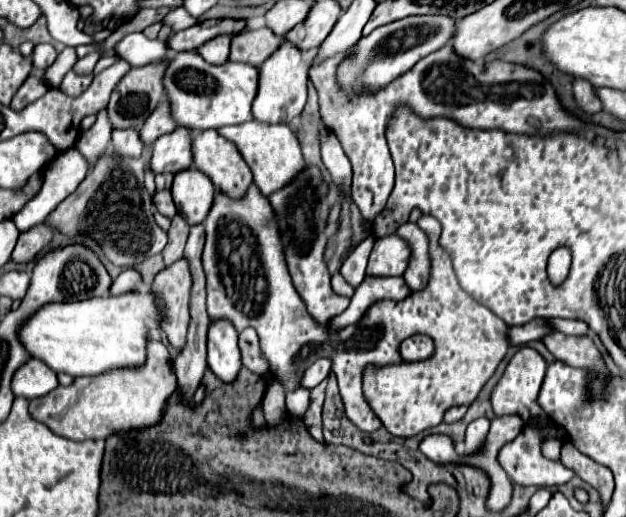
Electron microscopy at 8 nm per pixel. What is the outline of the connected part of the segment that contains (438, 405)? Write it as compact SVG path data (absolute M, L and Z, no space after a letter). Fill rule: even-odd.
M205 130L205 132L199 132L199 134L193 136L191 150L193 150L193 168L197 168L197 170L201 170L203 174L207 174L207 176L211 178L211 182L215 184L215 188L223 190L223 192L217 192L217 196L215 196L215 200L213 200L213 208L209 210L209 216L207 216L205 222L203 222L205 234L207 234L207 242L205 242L205 250L203 250L203 270L205 270L205 276L207 276L207 312L209 312L209 320L211 320L211 322L213 322L213 320L229 320L229 322L235 326L237 332L243 330L243 328L247 328L247 326L255 328L257 334L259 334L259 340L261 340L261 354L263 354L265 360L269 362L269 370L271 370L273 378L275 378L277 382L281 382L283 388L285 388L287 392L299 388L297 380L301 380L301 376L305 374L305 368L309 368L315 360L319 360L319 358L323 358L323 356L329 356L329 358L333 358L333 372L337 374L339 388L341 388L341 398L345 398L345 400L343 400L343 402L345 402L345 414L349 416L349 420L351 420L359 430L363 430L363 432L375 432L375 430L381 428L381 422L383 422L383 426L385 426L391 434L401 436L401 438L411 438L411 436L415 436L415 434L419 434L419 432L423 432L423 430L427 430L427 428L433 428L433 426L441 424L443 414L445 414L447 408L459 406L459 404L469 406L469 404L477 398L481 386L483 386L483 384L489 380L489 376L495 372L497 364L503 360L503 356L505 356L505 352L507 352L507 348L509 348L509 326L507 326L499 316L495 316L489 308L477 304L469 294L465 294L465 292L459 288L457 276L453 276L453 266L451 266L449 254L439 246L439 222L437 222L433 216L425 216L425 214L423 214L423 216L417 220L417 226L419 226L419 228L427 234L427 238L429 238L431 276L429 276L427 286L425 286L423 290L419 290L419 292L411 292L411 294L409 294L405 300L401 300L401 302L395 302L395 300L381 300L381 302L373 304L357 324L353 324L353 326L349 326L349 328L343 328L341 332L329 336L329 334L321 328L321 324L317 324L317 322L307 314L303 300L299 298L297 290L293 288L293 282L291 282L291 276L289 276L289 270L287 270L287 264L285 264L285 250L283 250L283 244L281 244L281 234L279 234L279 230L277 230L277 216L273 216L273 206L269 204L267 196L261 196L261 192L257 192L257 186L255 186L255 184L249 186L249 184L253 182L253 174L249 172L249 166L245 164L243 156L237 152L237 146L235 146L233 142L229 142L229 140L223 140L223 136L221 136L217 130ZM413 334L427 334L427 336L431 336L431 338L435 340L435 354L433 354L431 358L421 360L421 362L405 362L405 360L401 358L401 354L399 354L399 344L401 344L405 338L413 336ZM363 368L365 368L363 392L365 392L365 398L367 398L367 400L363 398L363 392L361 392L361 374L363 374Z

